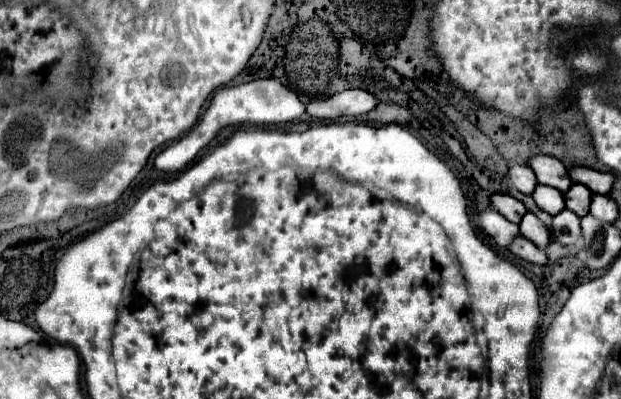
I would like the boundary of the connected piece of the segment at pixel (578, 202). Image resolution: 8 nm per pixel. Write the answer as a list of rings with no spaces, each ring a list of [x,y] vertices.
[[[574,183],[566,193],[564,193],[564,201],[566,201],[566,209],[570,209],[572,213],[576,213],[578,217],[584,217],[590,211],[590,189],[586,189],[586,185],[582,183]]]

